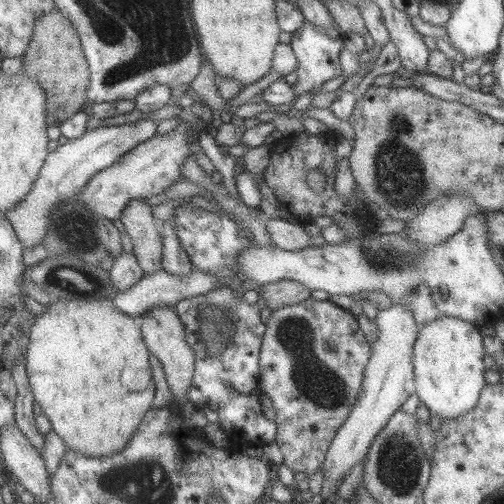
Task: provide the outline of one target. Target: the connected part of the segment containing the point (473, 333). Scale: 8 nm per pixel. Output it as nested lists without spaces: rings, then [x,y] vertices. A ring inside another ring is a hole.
[[[447,316],[437,317],[419,329],[413,346],[414,393],[426,406],[428,412],[436,414],[440,420],[453,419],[477,405],[479,393],[486,384],[483,374],[487,370],[483,366],[484,349],[481,338],[480,329],[473,323]]]

